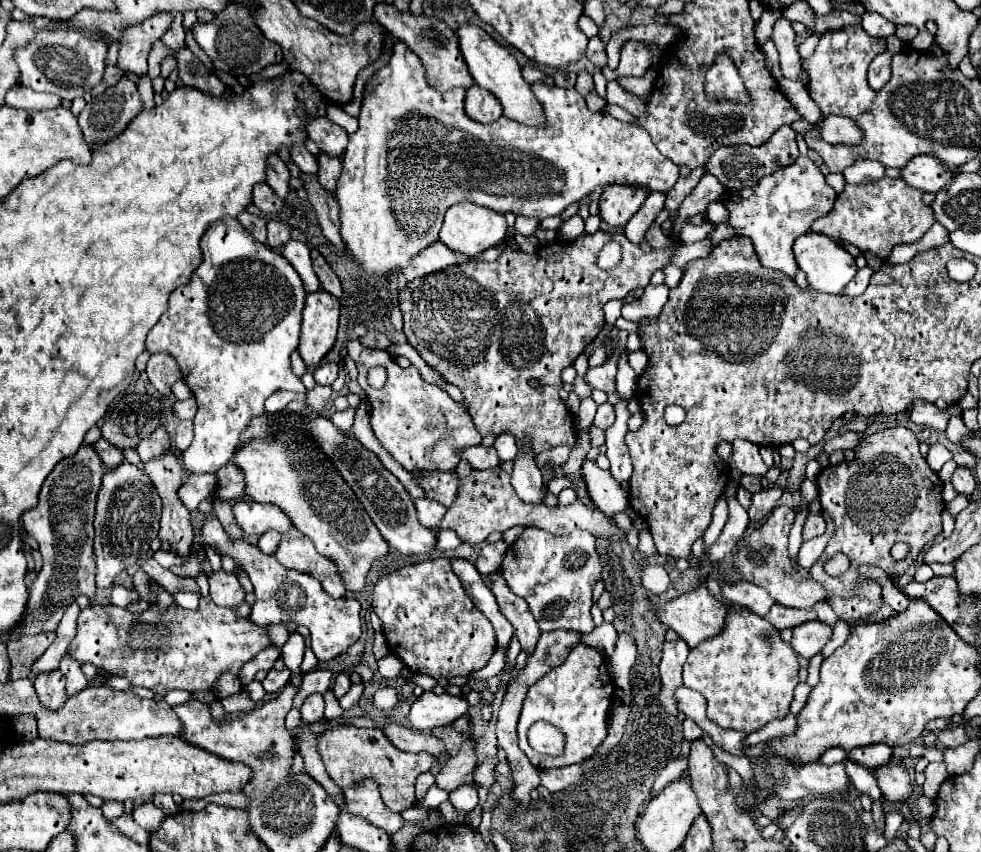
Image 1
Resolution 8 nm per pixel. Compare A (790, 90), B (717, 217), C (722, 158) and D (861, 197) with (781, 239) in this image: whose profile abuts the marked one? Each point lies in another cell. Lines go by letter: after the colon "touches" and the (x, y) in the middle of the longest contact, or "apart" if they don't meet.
A: apart
B: touches (728, 217)
C: touches (763, 176)
D: touches (824, 215)

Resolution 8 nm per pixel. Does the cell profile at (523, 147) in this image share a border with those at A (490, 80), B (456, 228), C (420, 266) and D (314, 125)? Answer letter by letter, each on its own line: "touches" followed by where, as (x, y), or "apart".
A: touches (542, 112)
B: touches (471, 203)
C: touches (419, 253)
D: touches (345, 146)

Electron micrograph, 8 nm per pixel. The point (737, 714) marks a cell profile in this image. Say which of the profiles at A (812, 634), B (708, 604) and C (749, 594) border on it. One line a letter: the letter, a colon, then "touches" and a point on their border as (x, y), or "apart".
A: touches (793, 649)
B: touches (724, 617)
C: touches (739, 604)

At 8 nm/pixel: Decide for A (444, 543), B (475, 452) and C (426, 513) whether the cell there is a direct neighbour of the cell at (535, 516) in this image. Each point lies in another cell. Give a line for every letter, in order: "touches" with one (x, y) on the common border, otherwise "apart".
A: touches (453, 531)
B: touches (486, 469)
C: touches (441, 518)

